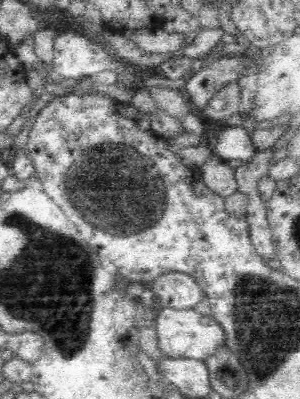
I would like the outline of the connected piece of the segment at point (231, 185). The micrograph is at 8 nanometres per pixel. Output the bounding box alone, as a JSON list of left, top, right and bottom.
[199,154,238,197]

